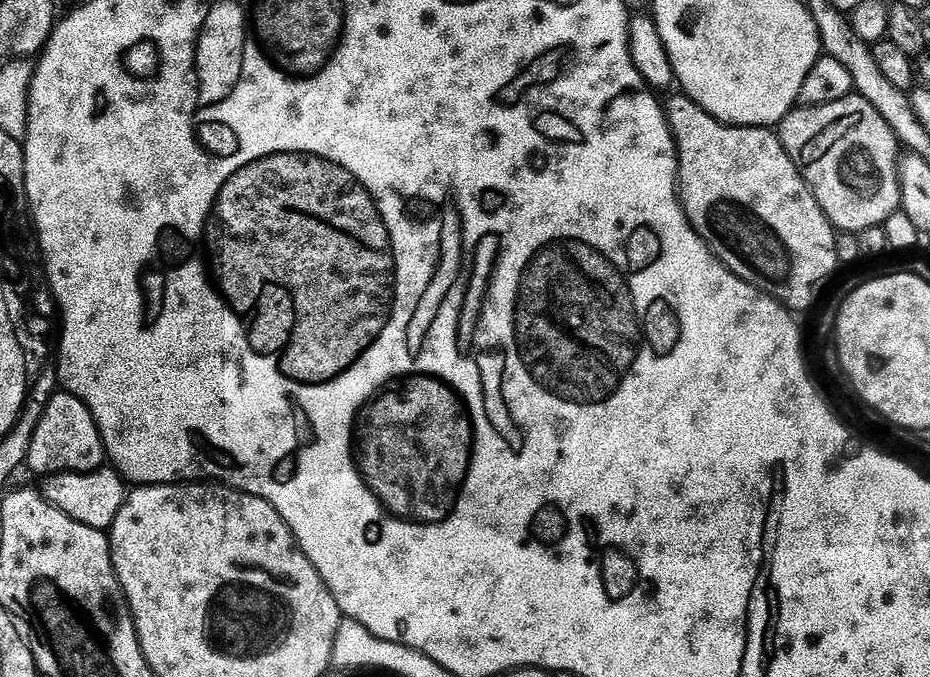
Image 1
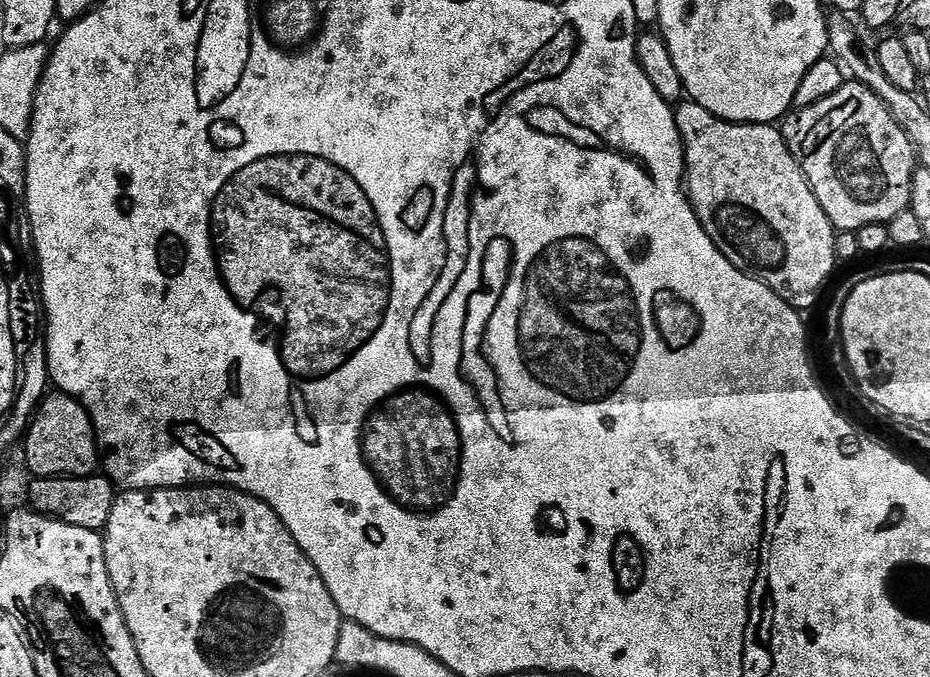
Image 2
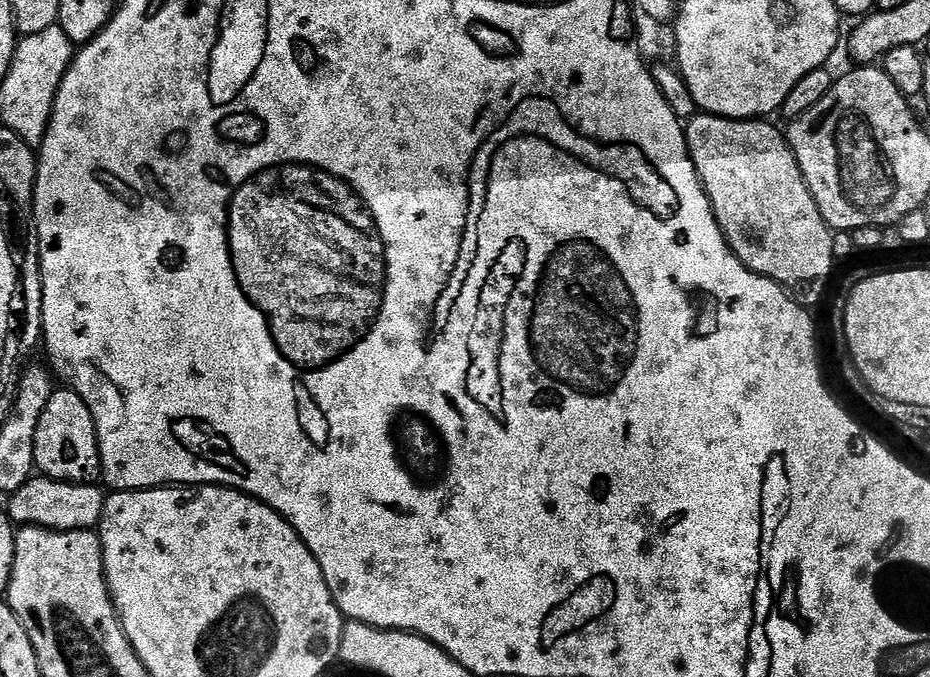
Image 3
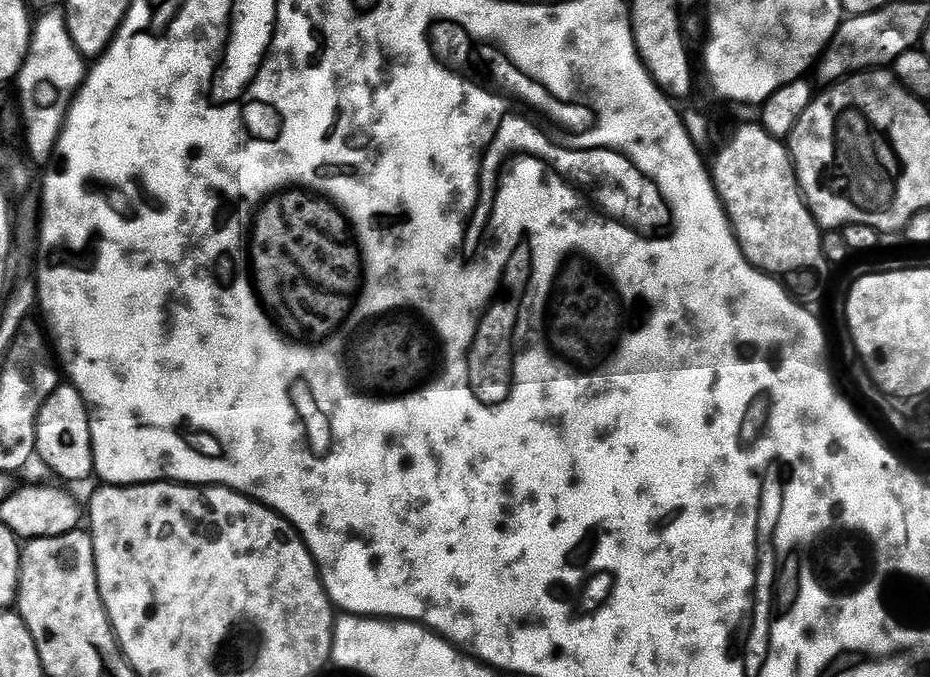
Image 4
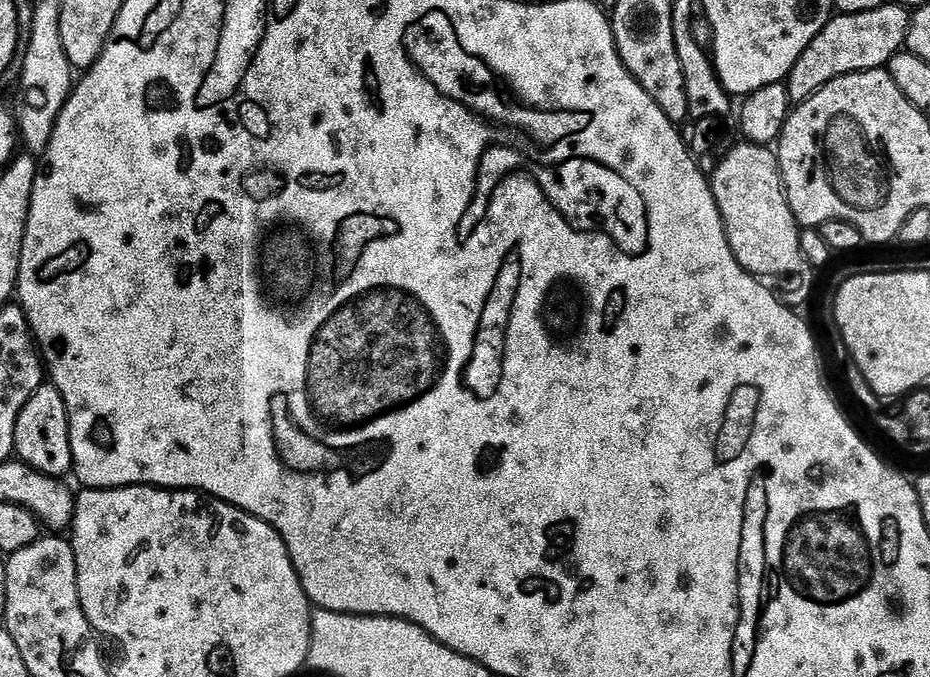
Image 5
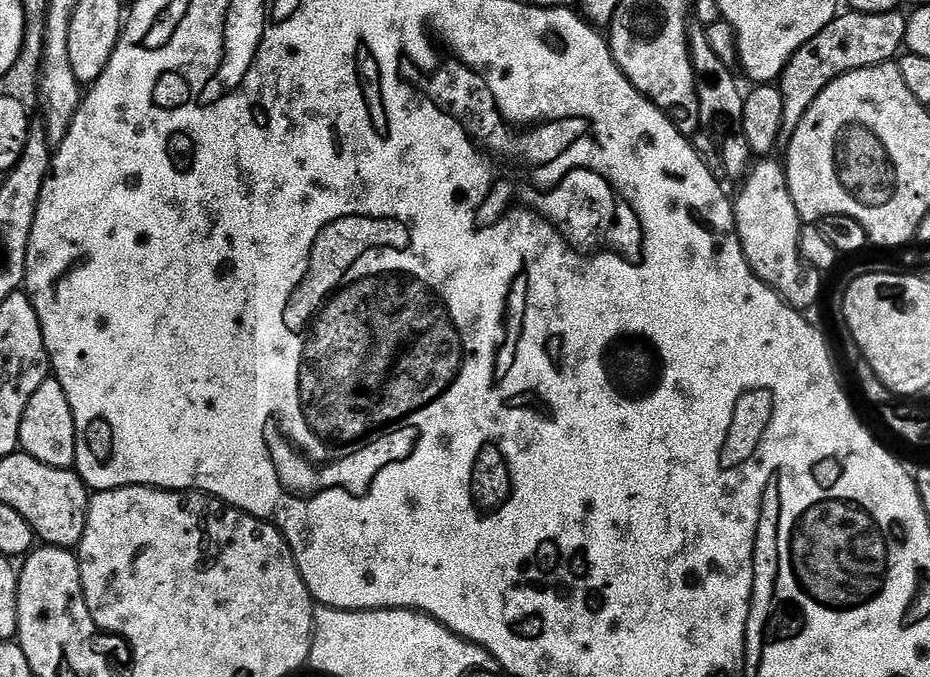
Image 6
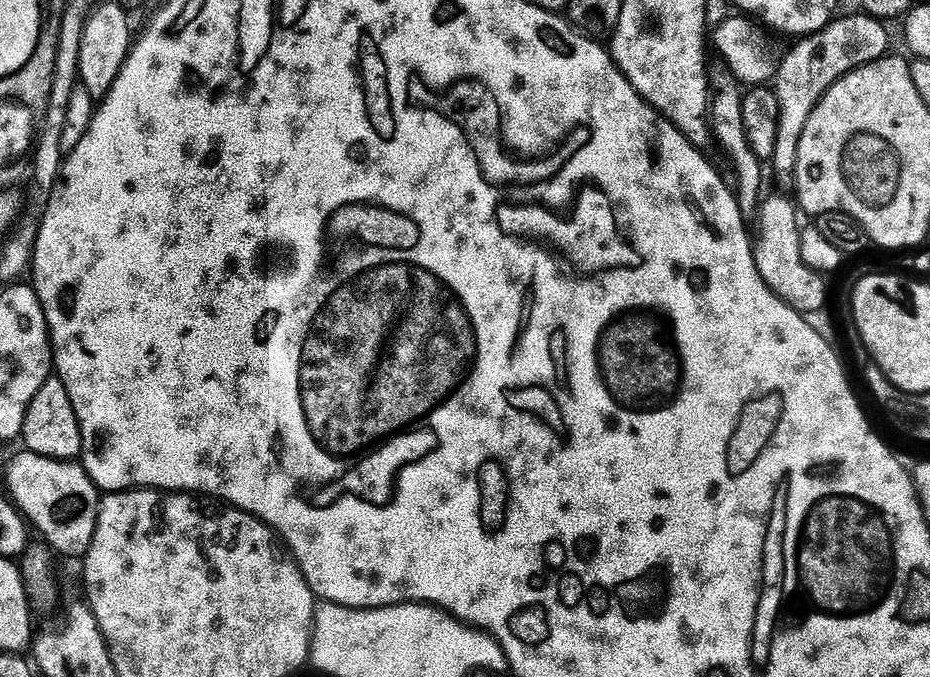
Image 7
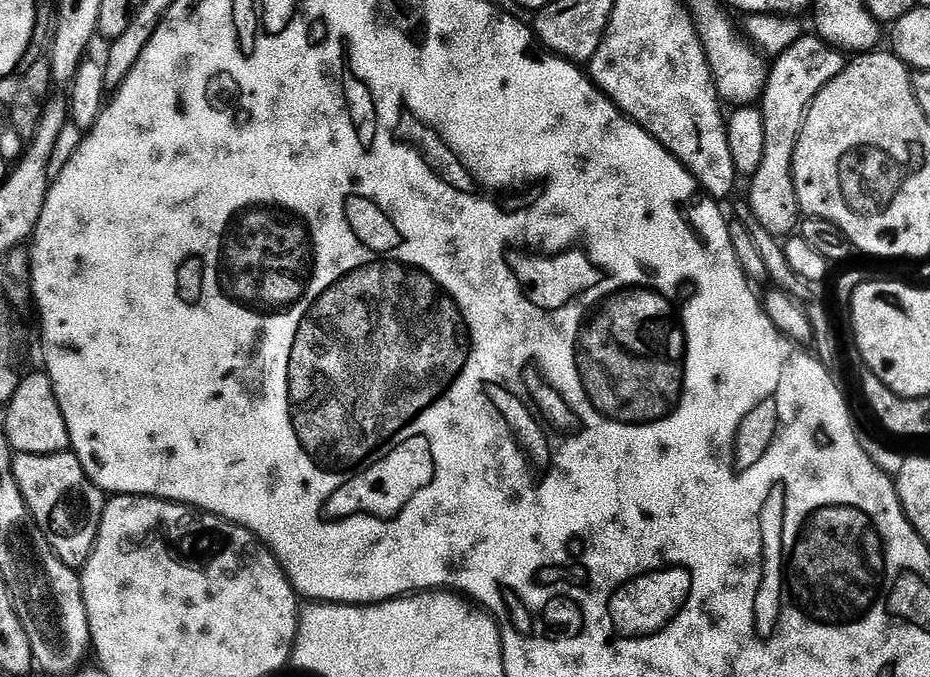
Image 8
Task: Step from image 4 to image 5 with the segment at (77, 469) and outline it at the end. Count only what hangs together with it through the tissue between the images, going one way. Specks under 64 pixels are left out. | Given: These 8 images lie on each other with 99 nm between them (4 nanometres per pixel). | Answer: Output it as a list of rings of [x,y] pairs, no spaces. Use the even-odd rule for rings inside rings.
[[[45,382],[22,410],[16,427],[15,455],[46,476],[64,478],[73,471],[73,437],[67,402],[55,384]]]

